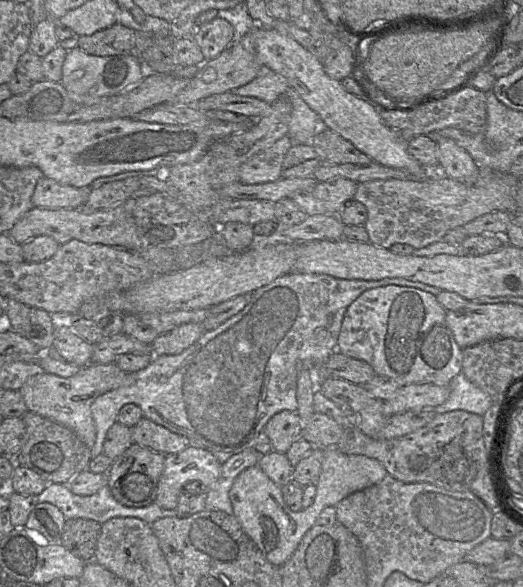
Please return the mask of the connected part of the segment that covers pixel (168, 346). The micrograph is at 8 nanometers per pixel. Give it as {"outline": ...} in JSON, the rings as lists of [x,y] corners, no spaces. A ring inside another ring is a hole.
{"outline":[[[201,323],[182,324],[156,337],[150,345],[151,353],[154,357],[180,354],[197,342],[205,332]]]}

